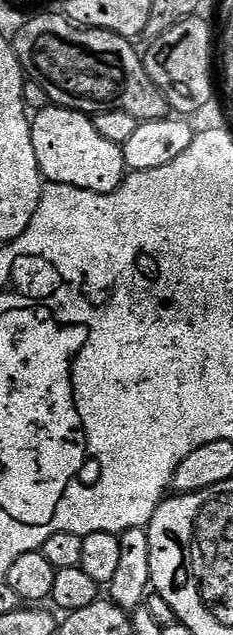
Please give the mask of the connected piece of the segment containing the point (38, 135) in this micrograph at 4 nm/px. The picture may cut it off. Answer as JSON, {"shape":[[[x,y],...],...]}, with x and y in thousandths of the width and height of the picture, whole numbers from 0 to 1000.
{"shape":[[[232,162],[206,164],[146,180],[133,211],[167,266],[206,287],[348,294],[403,304],[481,304],[549,277],[528,230],[464,219],[378,180],[339,178],[326,172],[275,172]]]}

